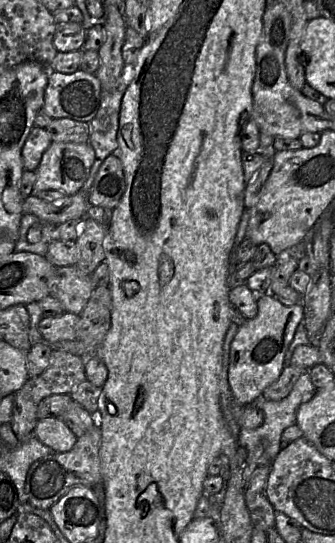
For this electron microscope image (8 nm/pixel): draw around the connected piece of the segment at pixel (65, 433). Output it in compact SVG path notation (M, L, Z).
M45 418L38 420L33 430L44 445L55 452L68 452L76 444L77 437L61 418Z

